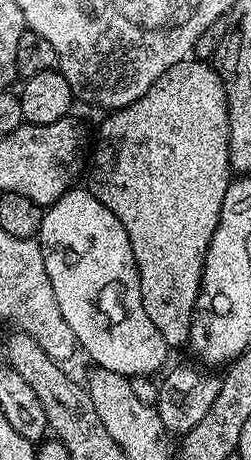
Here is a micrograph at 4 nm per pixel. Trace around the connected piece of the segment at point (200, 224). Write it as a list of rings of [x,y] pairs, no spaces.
[[[193,56],[184,59],[180,64],[172,64],[140,100],[128,104],[119,110],[109,111],[106,119],[98,126],[98,139],[92,142],[92,157],[88,162],[88,174],[90,170],[90,193],[104,204],[124,224],[124,232],[128,232],[128,240],[132,244],[132,256],[136,256],[136,268],[140,276],[140,296],[144,300],[144,312],[148,312],[148,320],[156,324],[156,332],[164,336],[167,347],[185,347],[190,340],[190,322],[194,318],[194,311],[198,305],[198,293],[202,291],[202,269],[208,252],[208,246],[212,244],[212,236],[216,232],[216,224],[220,220],[220,208],[224,204],[224,192],[228,192],[232,181],[232,167],[230,165],[230,121],[228,120],[228,104],[226,103],[226,84],[223,75],[210,67],[211,63],[199,60]]]

